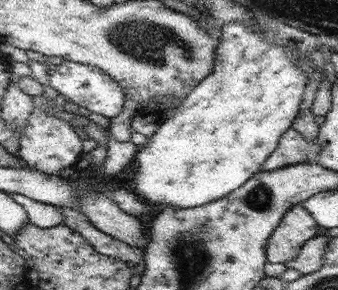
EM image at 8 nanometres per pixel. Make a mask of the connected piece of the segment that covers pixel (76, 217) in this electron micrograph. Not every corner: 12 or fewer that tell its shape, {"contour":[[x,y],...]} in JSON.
{"contour":[[67,206],[63,224],[75,230],[95,252],[115,260],[143,260],[143,246],[133,248],[107,236],[81,210]]}

